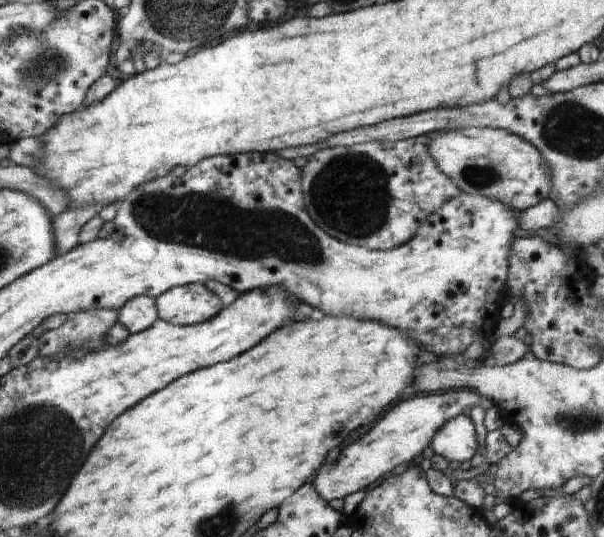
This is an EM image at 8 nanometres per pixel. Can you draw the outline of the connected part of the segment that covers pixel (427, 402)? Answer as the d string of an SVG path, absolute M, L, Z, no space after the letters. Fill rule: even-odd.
M449 390L439 394L417 395L395 405L367 435L351 443L339 453L333 463L323 463L312 480L315 491L325 501L345 499L356 491L367 489L371 483L377 483L397 465L409 463L417 455L429 454L429 445L433 435L443 423L461 415L465 409L481 406L484 397L471 390Z

